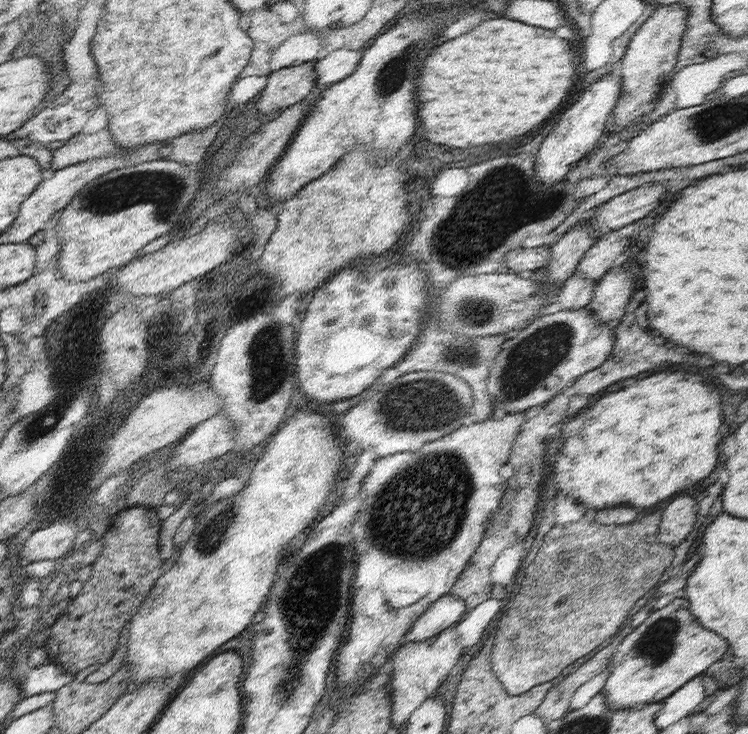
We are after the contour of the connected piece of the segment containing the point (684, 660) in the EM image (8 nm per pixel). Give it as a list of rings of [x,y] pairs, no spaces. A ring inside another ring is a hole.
[[[686,597],[671,598],[661,603],[650,616],[641,622],[619,644],[619,654],[610,661],[610,676],[604,683],[602,694],[612,710],[640,709],[644,705],[662,701],[679,690],[692,678],[704,674],[707,669],[722,658],[728,648],[726,639],[713,630],[702,628],[700,621],[689,609],[690,601]]]

